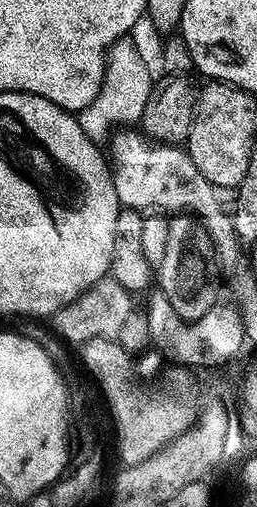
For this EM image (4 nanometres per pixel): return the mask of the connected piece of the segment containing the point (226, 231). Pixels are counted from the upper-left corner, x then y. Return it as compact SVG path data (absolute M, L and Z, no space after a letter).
M116 131L109 140L111 175L115 178L120 205L127 210L144 210L154 204L159 208L175 208L171 210L192 210L209 230L220 261L237 259L241 241L235 232L234 219L223 213L220 193L204 178L201 170L193 166L186 151L179 146L148 142L138 131L123 131Z

